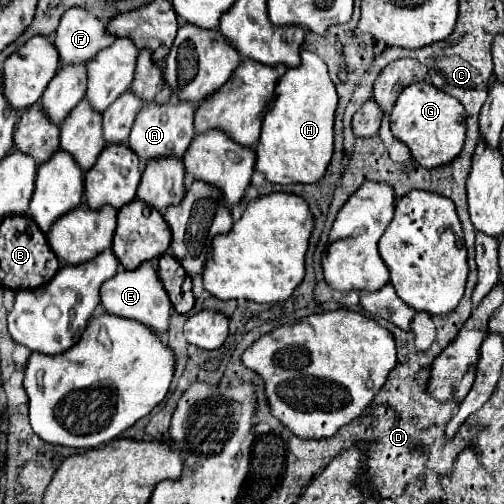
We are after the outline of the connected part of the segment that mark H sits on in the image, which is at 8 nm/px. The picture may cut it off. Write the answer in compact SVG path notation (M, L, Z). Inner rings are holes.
M302 50L302 64L290 68L276 86L276 100L264 116L262 134L254 148L256 170L272 184L314 184L318 182L334 152L334 112L338 106L336 88L328 76L328 68L314 52Z

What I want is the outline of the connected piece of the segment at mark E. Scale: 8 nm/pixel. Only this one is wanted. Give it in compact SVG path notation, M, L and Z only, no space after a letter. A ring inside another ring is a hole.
M144 262L140 268L126 272L118 270L114 278L110 278L102 288L100 288L100 302L108 314L116 314L120 318L130 318L136 320L148 328L152 328L158 336L168 332L168 320L172 312L172 302L164 294L164 288L156 276L156 268L152 262Z

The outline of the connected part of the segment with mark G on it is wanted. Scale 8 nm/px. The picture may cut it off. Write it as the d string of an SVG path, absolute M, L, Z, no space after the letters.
M416 82L398 96L390 114L390 128L392 134L410 148L412 158L420 166L436 168L452 162L460 154L466 134L466 112L454 96L448 96L440 88L436 90L434 84Z

